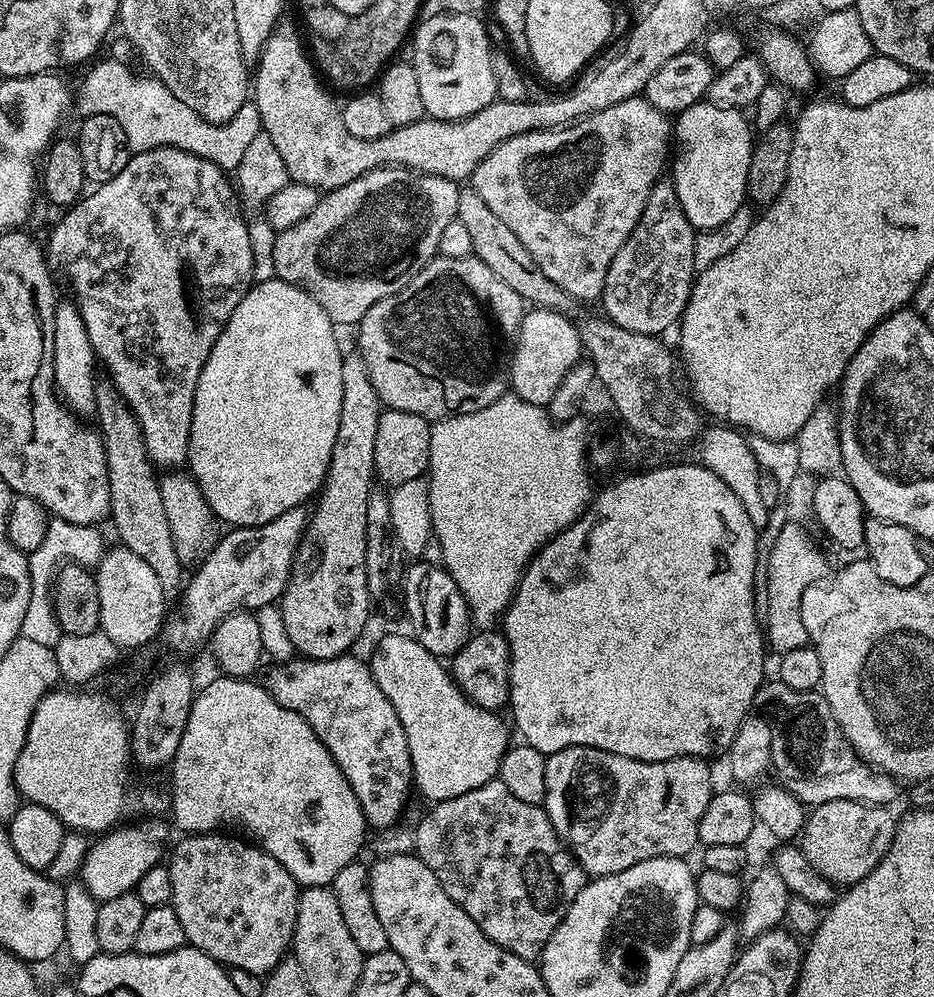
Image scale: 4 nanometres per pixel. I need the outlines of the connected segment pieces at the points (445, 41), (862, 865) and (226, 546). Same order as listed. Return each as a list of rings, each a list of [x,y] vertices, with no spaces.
[[[444,12],[423,20],[415,25],[410,40],[410,63],[418,74],[425,113],[433,120],[464,120],[478,114],[478,110],[497,99],[492,65],[494,45],[488,41],[483,22],[468,12]]]
[[[835,800],[825,804],[817,804],[807,813],[804,830],[798,840],[798,847],[806,854],[806,862],[814,866],[814,870],[822,878],[837,886],[857,884],[890,850],[892,839],[896,836],[897,817],[888,813],[887,807],[879,804],[859,804],[856,800]]]
[[[301,506],[286,510],[286,514],[278,514],[274,522],[225,531],[212,552],[199,561],[197,572],[193,576],[191,573],[185,583],[182,589],[184,613],[167,617],[162,640],[172,648],[196,648],[203,640],[204,643],[211,641],[212,631],[230,614],[276,604],[288,589],[296,551],[309,519],[309,509]]]

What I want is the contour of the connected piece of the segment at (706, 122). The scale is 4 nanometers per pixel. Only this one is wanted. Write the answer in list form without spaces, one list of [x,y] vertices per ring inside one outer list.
[[[711,102],[690,106],[675,117],[670,179],[693,228],[718,228],[745,204],[754,143],[752,132],[753,125],[741,109],[723,108]]]

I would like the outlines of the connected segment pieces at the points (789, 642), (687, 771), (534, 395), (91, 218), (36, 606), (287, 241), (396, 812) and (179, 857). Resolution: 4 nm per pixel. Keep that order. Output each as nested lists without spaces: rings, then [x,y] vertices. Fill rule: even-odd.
[[[800,522],[785,526],[770,557],[770,620],[766,625],[766,644],[771,651],[773,648],[776,654],[798,650],[809,643],[808,631],[802,623],[802,594],[806,594],[806,586],[829,575],[827,558],[820,553],[819,546],[808,537],[803,526]]]
[[[587,746],[563,748],[546,759],[546,798],[542,807],[589,877],[618,874],[618,870],[630,870],[630,866],[638,866],[646,858],[684,858],[700,844],[698,822],[702,822],[702,814],[706,814],[706,806],[710,806],[714,795],[708,764],[707,759],[699,756],[646,762]]]
[[[533,307],[524,313],[510,357],[510,388],[526,402],[547,406],[567,372],[582,360],[579,330],[566,317],[550,308]]]
[[[155,148],[145,152],[129,155],[126,166],[118,178],[110,178],[110,182],[93,187],[83,198],[76,201],[63,213],[64,216],[52,228],[46,240],[46,255],[57,269],[68,275],[72,288],[76,291],[74,303],[82,314],[82,322],[86,322],[86,334],[90,338],[90,346],[96,351],[97,361],[108,367],[111,383],[116,385],[122,398],[136,415],[138,426],[144,435],[146,450],[153,465],[160,470],[176,470],[188,463],[188,447],[190,446],[190,428],[192,411],[194,410],[194,390],[198,386],[198,378],[202,374],[202,366],[206,366],[206,358],[210,358],[210,350],[214,350],[214,342],[218,342],[218,334],[226,326],[230,314],[234,314],[234,306],[242,302],[254,281],[254,253],[250,250],[249,221],[244,220],[240,212],[232,205],[232,196],[228,193],[226,172],[213,161],[195,156],[186,150],[177,148]],[[204,168],[204,180],[196,176],[192,180],[192,189],[184,188],[188,184],[188,171],[200,172]]]
[[[49,519],[46,538],[42,538],[42,546],[28,556],[30,570],[30,606],[26,606],[26,618],[22,618],[21,636],[38,642],[41,646],[53,649],[61,638],[60,624],[56,621],[56,611],[52,609],[52,586],[58,569],[65,562],[95,566],[104,557],[106,543],[99,527],[90,524],[75,524],[65,520]]]
[[[395,166],[375,168],[364,176],[354,178],[354,182],[346,182],[346,186],[325,191],[321,195],[318,206],[314,206],[314,210],[310,210],[310,214],[306,214],[306,218],[302,218],[302,222],[290,226],[277,235],[274,242],[276,279],[285,280],[287,284],[293,284],[296,288],[301,288],[304,292],[308,292],[314,298],[314,302],[318,302],[318,306],[322,306],[322,310],[326,310],[326,314],[331,318],[333,325],[359,325],[360,320],[366,314],[366,310],[370,310],[370,306],[374,306],[374,302],[382,302],[382,298],[390,298],[398,290],[402,290],[405,284],[412,279],[418,268],[418,263],[416,264],[416,248],[420,248],[419,263],[421,265],[429,264],[429,262],[436,259],[442,242],[442,230],[446,230],[446,226],[450,226],[450,222],[456,219],[458,198],[461,191],[461,185],[457,181],[447,180],[445,176],[432,176],[429,172],[418,172],[410,168],[397,168]]]
[[[345,654],[342,656],[335,656],[329,660],[310,660],[307,658],[293,658],[283,662],[273,663],[272,669],[262,677],[262,683],[268,692],[274,698],[274,702],[278,702],[278,706],[286,706],[286,710],[294,710],[301,718],[308,723],[314,730],[314,734],[318,734],[318,738],[322,742],[322,746],[326,746],[326,750],[330,750],[330,754],[338,766],[342,770],[342,774],[350,786],[354,790],[354,794],[358,798],[358,802],[362,806],[362,814],[365,821],[369,825],[372,824],[379,830],[392,830],[397,827],[396,824],[400,820],[400,815],[404,812],[404,807],[408,804],[408,788],[413,787],[414,781],[412,778],[412,763],[410,762],[410,746],[406,742],[406,730],[402,726],[402,722],[398,718],[398,710],[394,710],[394,706],[390,702],[390,698],[386,698],[386,694],[382,692],[382,686],[378,686],[378,682],[374,678],[371,667],[367,663],[364,664],[358,657],[352,656],[353,654]]]
[[[219,831],[188,834],[173,852],[171,849],[166,864],[174,886],[171,905],[178,914],[178,922],[182,922],[184,939],[191,947],[202,950],[229,969],[250,970],[250,974],[264,976],[289,951],[301,889],[269,852],[247,839],[220,835],[224,834]]]

